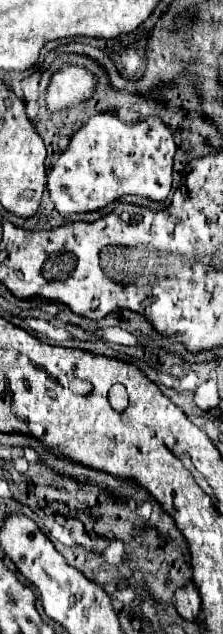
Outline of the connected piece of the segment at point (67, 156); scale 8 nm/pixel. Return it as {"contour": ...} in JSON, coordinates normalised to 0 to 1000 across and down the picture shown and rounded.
{"contour":[[[489,177],[426,180],[327,211],[211,274],[211,297],[247,331],[283,341],[426,334],[552,309],[641,309],[731,319],[767,303],[776,243],[776,211],[722,186],[677,183],[650,192],[561,196]]]}

